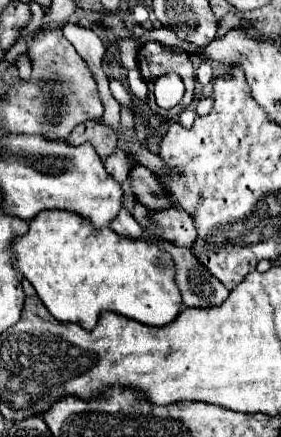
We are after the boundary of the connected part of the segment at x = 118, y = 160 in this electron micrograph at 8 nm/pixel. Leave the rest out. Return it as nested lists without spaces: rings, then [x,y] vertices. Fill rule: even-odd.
[[[114,150],[106,160],[104,166],[108,170],[108,174],[112,174],[120,184],[126,184],[130,180],[130,168],[132,168],[132,160],[122,152],[122,150]]]

